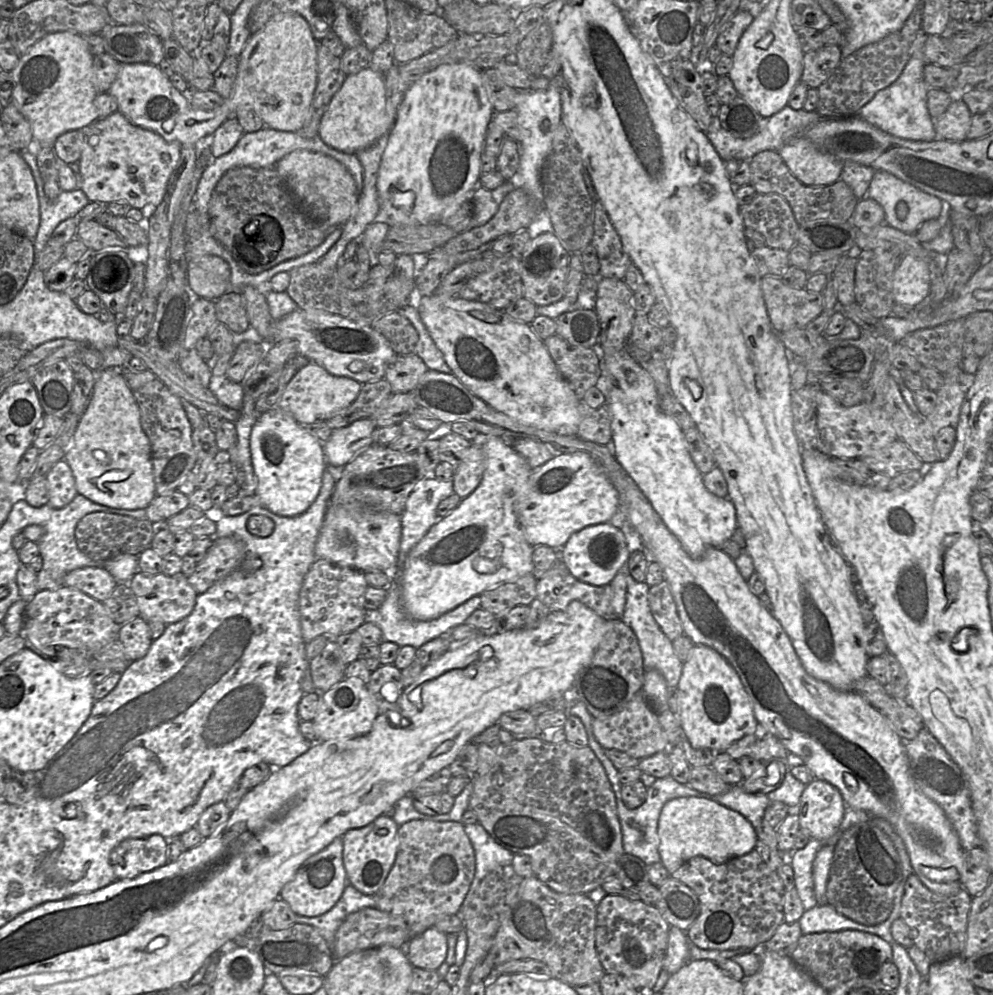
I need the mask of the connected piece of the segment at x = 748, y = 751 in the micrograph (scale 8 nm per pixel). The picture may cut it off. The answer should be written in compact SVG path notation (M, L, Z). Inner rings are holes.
M758 724L752 734L748 734L722 751L735 760L750 756L761 762L770 759L787 761L790 753L783 744L762 725Z

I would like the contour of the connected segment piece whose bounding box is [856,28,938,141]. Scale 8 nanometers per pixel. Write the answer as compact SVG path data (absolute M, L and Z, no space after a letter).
M921 28L912 43L911 57L900 76L888 87L878 91L856 114L871 125L893 136L913 141L933 141L938 138L934 119L927 108L930 89L924 79L924 45L927 34Z

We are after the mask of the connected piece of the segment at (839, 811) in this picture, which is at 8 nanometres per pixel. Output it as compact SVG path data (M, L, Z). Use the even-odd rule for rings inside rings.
M814 779L807 784L799 803L799 826L807 830L811 839L825 841L831 838L839 829L842 822L846 803L839 790L827 781Z

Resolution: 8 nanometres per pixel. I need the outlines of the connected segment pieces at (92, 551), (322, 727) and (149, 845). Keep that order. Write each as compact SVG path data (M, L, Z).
M93 512L78 522L75 538L83 554L93 561L104 562L124 554L139 556L150 547L157 530L159 529L154 529L153 523L148 519L139 520L118 514Z
M343 679L325 693L320 693L319 708L312 720L318 742L331 739L352 739L368 734L379 715L368 688L355 679Z
M160 834L121 841L110 854L110 864L116 878L133 879L166 865L168 841Z

